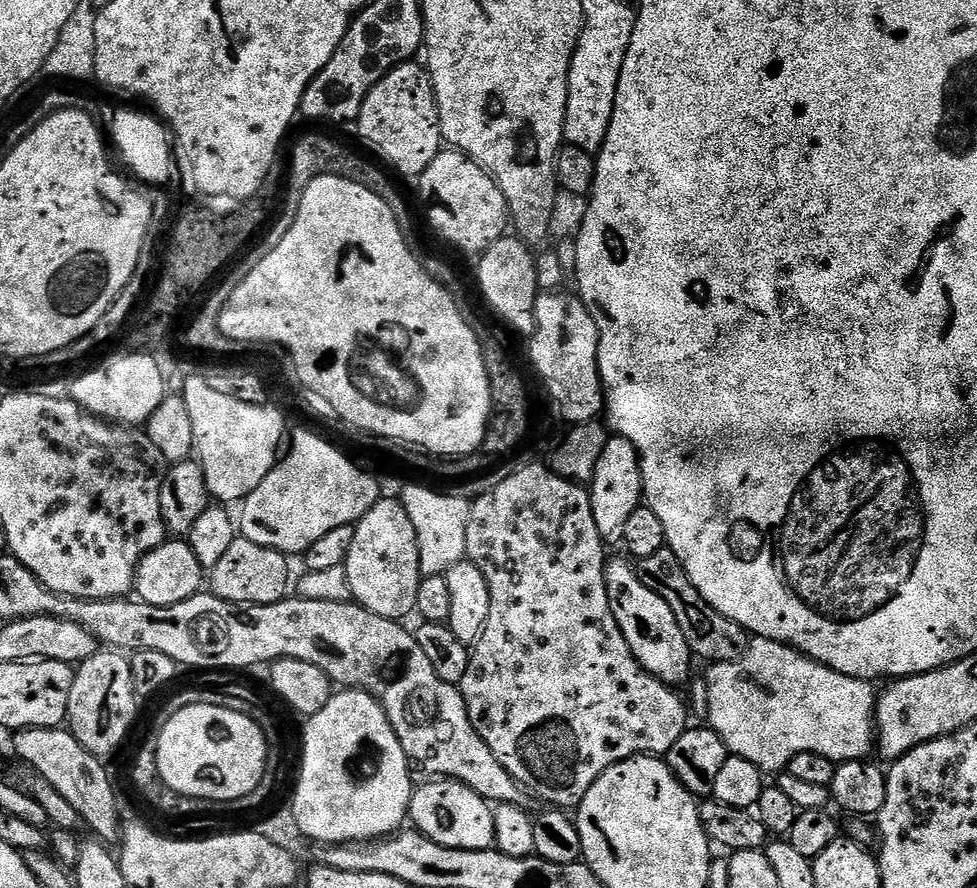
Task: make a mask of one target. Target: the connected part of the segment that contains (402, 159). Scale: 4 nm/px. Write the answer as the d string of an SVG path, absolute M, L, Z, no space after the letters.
M416 62L400 64L383 76L374 87L368 91L368 97L364 99L360 107L360 136L393 168L404 176L418 178L434 162L434 158L442 151L442 137L440 134L440 115L436 105L436 95L432 89L432 80L427 71L420 68Z

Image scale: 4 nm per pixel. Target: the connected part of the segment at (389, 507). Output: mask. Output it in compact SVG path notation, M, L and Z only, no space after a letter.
M381 498L377 500L376 505L374 505L362 519L356 521L354 525L354 542L350 542L350 554L346 554L343 568L346 570L346 578L348 579L350 590L352 591L352 600L362 605L366 610L370 610L370 614L378 614L378 618L404 622L407 621L406 618L408 615L411 617L413 613L415 613L416 603L418 602L418 586L422 579L420 570L420 551L418 550L418 542L414 534L414 526L410 522L410 518L406 514L406 510L399 499L392 498L392 500L387 500L387 498Z

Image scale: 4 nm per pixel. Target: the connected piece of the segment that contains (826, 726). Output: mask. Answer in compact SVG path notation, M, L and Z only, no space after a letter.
M755 637L741 656L736 660L721 660L713 663L708 672L708 720L707 727L712 728L722 738L729 753L738 758L746 758L746 762L754 762L765 774L780 774L787 769L788 763L798 754L822 754L822 758L830 758L833 762L846 760L867 760L874 752L874 729L876 726L876 701L878 692L869 681L850 678L846 674L838 674L838 670L828 668L824 664L812 660L802 652L797 652L788 644L780 644L777 640Z

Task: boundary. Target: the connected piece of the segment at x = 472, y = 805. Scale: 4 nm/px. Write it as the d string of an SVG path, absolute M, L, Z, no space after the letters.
M436 778L428 783L432 784L424 784L421 788L419 785L412 793L410 820L416 831L447 848L489 851L496 842L493 805L457 780Z

